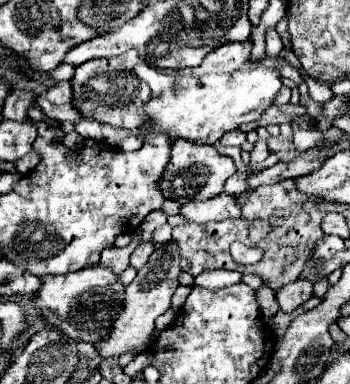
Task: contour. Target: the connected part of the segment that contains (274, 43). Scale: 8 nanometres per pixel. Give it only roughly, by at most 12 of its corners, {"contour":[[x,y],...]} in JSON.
{"contour":[[267,29],[267,55],[275,57],[281,53],[283,43],[275,31]]}

